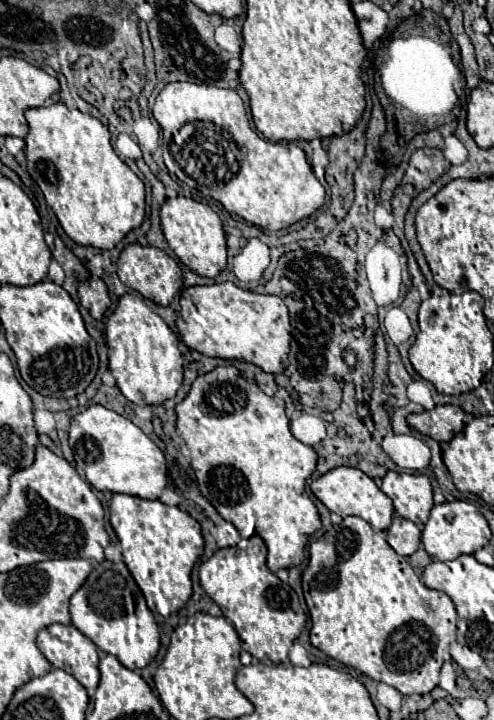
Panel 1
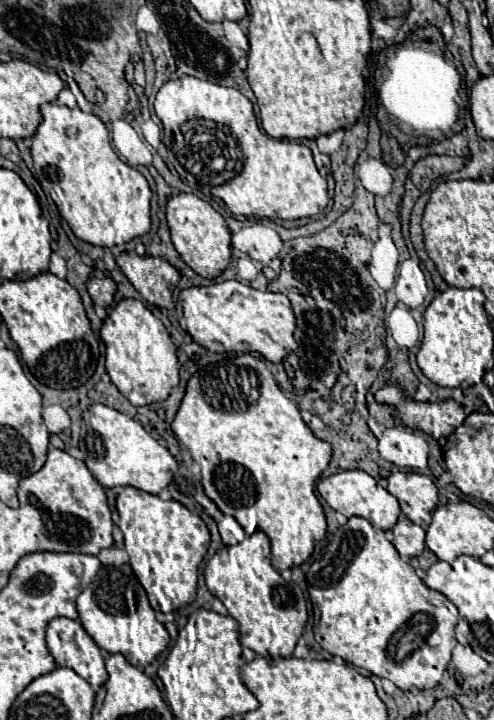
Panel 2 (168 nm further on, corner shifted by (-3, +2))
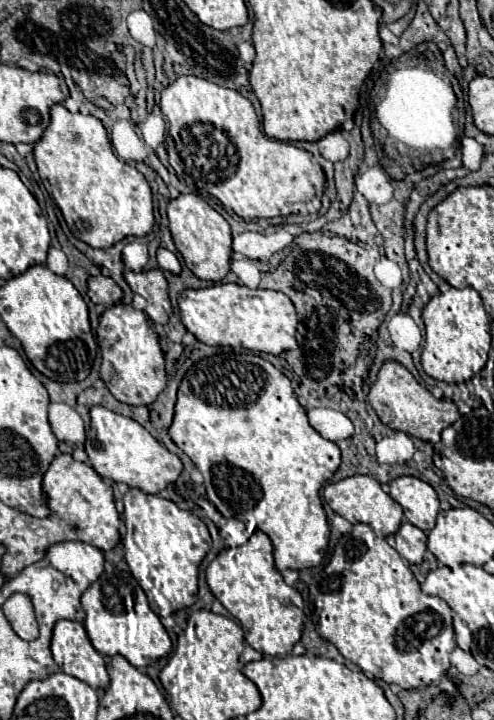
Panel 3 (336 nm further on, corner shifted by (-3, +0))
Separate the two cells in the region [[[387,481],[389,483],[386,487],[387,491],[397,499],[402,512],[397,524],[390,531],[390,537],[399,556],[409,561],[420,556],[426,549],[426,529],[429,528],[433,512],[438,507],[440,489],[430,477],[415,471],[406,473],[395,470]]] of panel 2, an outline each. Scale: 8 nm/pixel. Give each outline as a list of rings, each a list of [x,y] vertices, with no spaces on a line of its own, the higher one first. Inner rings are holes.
[[[395,470],[387,481],[387,491],[397,499],[402,514],[423,530],[428,529],[438,507],[439,487],[430,477],[415,471]]]
[[[400,514],[397,524],[390,531],[392,543],[403,560],[417,558],[426,549],[426,530]]]

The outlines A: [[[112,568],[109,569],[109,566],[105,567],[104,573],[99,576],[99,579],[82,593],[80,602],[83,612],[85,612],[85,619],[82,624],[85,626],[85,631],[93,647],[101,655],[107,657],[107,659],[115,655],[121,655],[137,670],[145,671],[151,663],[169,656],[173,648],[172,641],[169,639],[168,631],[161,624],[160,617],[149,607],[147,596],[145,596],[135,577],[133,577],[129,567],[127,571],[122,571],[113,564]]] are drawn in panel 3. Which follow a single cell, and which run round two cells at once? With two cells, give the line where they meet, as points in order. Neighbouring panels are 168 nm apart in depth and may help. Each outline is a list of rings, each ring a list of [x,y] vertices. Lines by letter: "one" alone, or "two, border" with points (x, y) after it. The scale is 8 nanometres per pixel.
A: one

